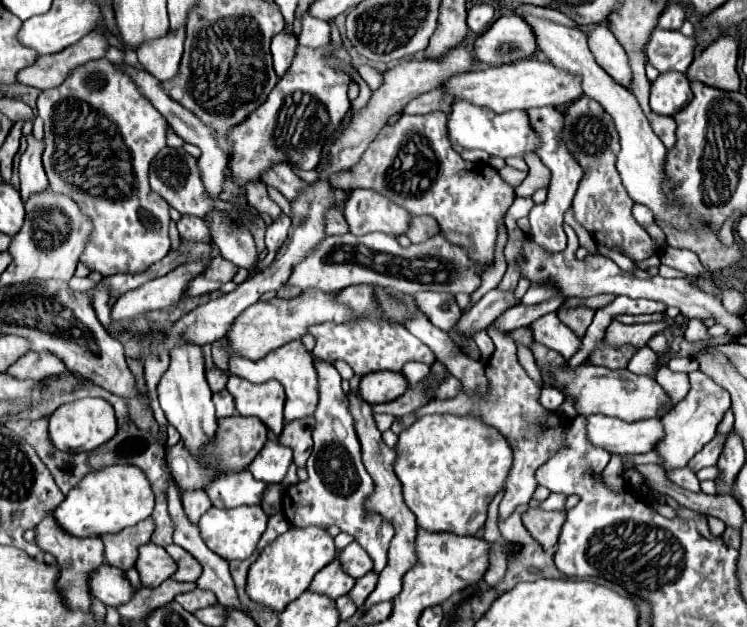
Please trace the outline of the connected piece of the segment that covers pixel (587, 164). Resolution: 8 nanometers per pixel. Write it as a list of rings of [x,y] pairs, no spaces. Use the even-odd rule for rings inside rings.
[[[582,96],[572,104],[568,104],[564,110],[562,138],[568,152],[572,152],[576,162],[584,168],[584,176],[580,180],[580,186],[572,202],[574,220],[588,230],[588,234],[594,238],[596,244],[616,250],[628,256],[632,262],[640,262],[652,256],[656,252],[654,240],[632,218],[634,202],[628,196],[628,192],[624,192],[622,180],[616,180],[616,156],[620,152],[620,142],[612,118],[604,112],[604,108],[600,108],[598,102],[594,100],[584,102]]]

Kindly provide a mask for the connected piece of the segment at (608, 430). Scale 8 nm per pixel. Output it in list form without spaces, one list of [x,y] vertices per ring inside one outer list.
[[[590,414],[586,424],[586,436],[592,446],[604,448],[610,454],[644,454],[652,450],[652,444],[656,444],[662,438],[662,422],[660,418],[648,418],[638,422],[624,422],[620,418],[610,418],[604,414]]]

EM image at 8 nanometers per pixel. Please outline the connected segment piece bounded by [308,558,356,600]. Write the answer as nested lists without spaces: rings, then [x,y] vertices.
[[[338,558],[332,560],[332,564],[328,564],[328,568],[322,568],[312,584],[308,586],[308,592],[316,592],[316,594],[322,594],[322,596],[328,596],[330,600],[336,600],[344,594],[348,594],[352,590],[356,580],[352,580],[348,574],[342,572],[340,564],[338,564]]]

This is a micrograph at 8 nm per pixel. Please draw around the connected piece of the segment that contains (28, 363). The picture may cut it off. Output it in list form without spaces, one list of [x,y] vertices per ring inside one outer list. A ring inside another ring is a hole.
[[[28,352],[24,354],[20,360],[16,360],[6,374],[18,380],[44,380],[46,376],[54,376],[54,374],[62,374],[66,370],[66,366],[62,364],[62,360],[58,360],[58,356],[52,356],[50,352]]]

